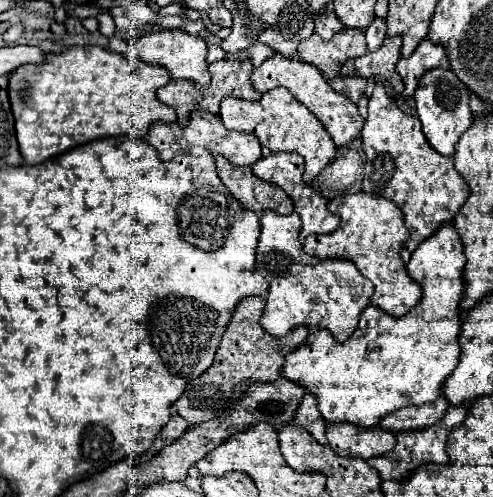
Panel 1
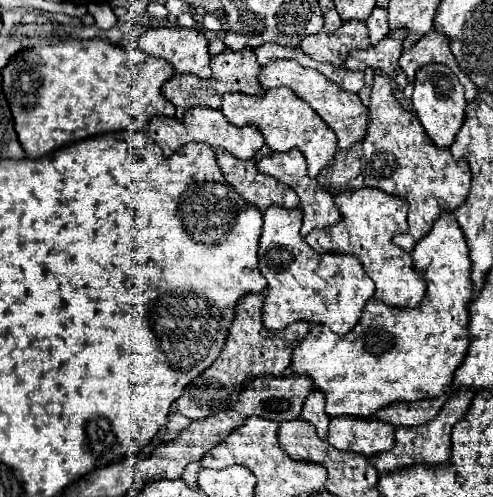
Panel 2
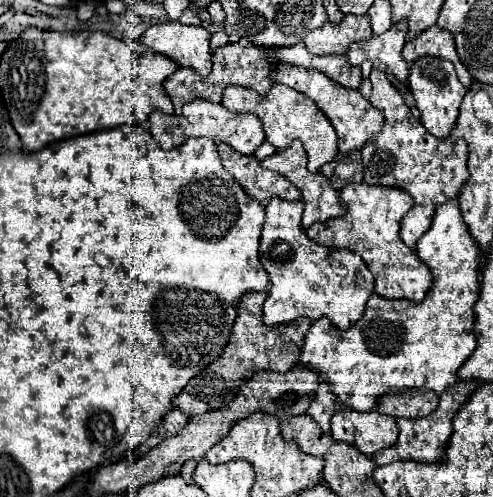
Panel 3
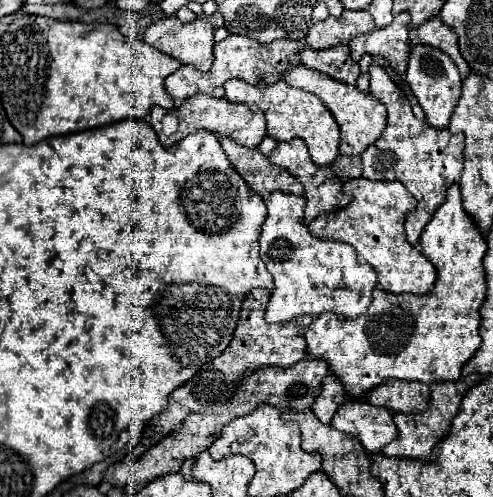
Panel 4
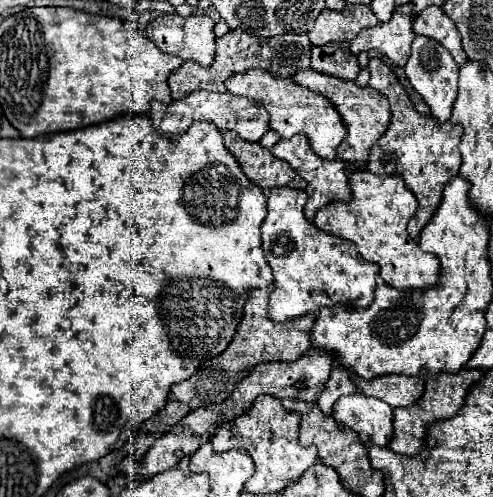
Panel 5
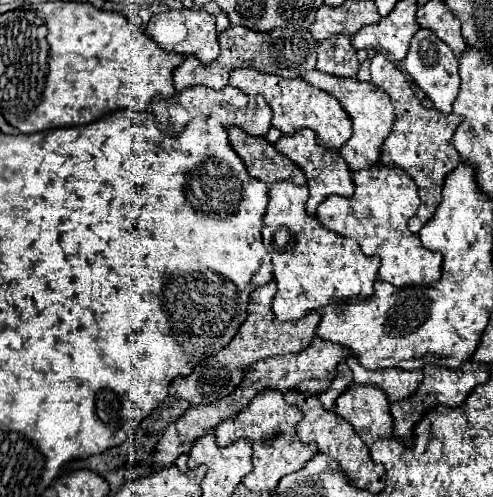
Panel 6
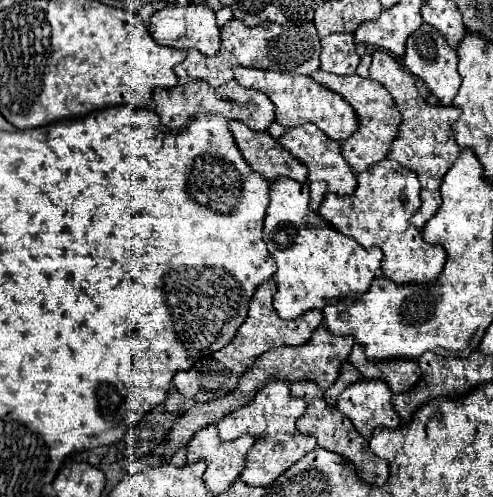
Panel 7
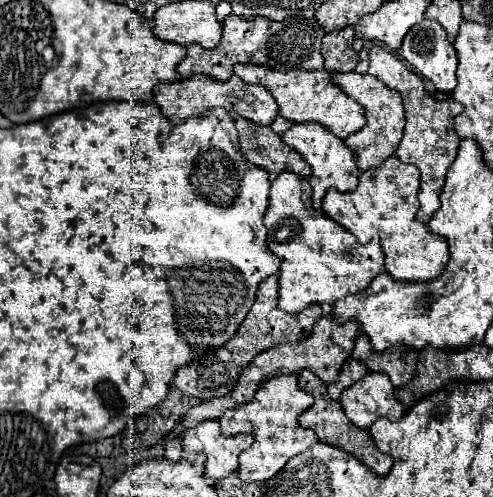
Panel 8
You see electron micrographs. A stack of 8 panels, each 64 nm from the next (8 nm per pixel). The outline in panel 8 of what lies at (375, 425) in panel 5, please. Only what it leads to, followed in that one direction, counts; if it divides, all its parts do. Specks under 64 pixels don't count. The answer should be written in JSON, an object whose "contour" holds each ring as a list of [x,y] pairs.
{"contour":[[[376,372],[366,374],[362,380],[352,384],[350,388],[346,388],[340,394],[340,406],[344,406],[344,412],[352,420],[352,424],[356,428],[360,428],[360,430],[366,430],[366,432],[378,418],[388,418],[388,420],[396,422],[396,420],[400,420],[404,416],[404,406],[396,400],[394,386],[390,384],[388,376],[376,374]]]}

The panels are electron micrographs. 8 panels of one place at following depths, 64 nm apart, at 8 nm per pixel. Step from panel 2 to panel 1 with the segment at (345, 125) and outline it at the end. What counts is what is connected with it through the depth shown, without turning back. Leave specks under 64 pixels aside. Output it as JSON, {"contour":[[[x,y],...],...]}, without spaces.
{"contour":[[[280,54],[270,56],[268,60],[264,60],[264,64],[260,64],[258,68],[254,68],[252,72],[252,84],[256,90],[260,90],[262,94],[276,88],[276,86],[284,86],[288,88],[288,92],[302,102],[310,112],[314,112],[314,116],[322,122],[322,126],[328,130],[330,138],[334,140],[336,146],[346,146],[350,144],[350,140],[358,138],[362,132],[362,118],[358,114],[358,108],[354,102],[350,102],[348,98],[344,98],[344,94],[336,94],[332,90],[332,86],[326,82],[326,78],[322,76],[322,72],[318,68],[312,68],[312,64],[300,62],[296,58],[284,58]]]}

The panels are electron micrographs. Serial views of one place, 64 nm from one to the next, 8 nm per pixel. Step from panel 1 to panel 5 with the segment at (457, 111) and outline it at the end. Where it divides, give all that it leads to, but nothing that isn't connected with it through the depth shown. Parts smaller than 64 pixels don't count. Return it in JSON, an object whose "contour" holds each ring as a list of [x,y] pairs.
{"contour":[[[416,36],[416,40],[412,42],[412,54],[408,58],[408,64],[404,66],[404,72],[412,88],[428,104],[432,116],[440,122],[448,122],[454,100],[458,96],[458,66],[452,60],[450,52],[444,46],[440,46],[436,40],[430,40],[426,36]]]}

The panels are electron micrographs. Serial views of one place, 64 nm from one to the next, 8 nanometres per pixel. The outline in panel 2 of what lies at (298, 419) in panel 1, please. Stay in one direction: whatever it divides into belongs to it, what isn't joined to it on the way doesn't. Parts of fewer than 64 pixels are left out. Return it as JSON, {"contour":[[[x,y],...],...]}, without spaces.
{"contour":[[[314,390],[310,392],[310,396],[306,398],[304,402],[304,408],[300,412],[300,418],[314,424],[316,426],[316,432],[320,436],[320,440],[326,440],[326,432],[328,432],[328,414],[324,412],[324,394]]]}

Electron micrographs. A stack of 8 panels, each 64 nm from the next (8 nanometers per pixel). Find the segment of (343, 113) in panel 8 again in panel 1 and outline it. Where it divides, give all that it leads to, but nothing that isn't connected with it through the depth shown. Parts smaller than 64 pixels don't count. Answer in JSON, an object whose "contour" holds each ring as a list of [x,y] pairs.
{"contour":[[[272,88],[258,102],[246,102],[246,100],[238,100],[238,98],[224,98],[222,104],[220,104],[220,120],[228,130],[254,134],[258,138],[258,142],[272,152],[296,152],[296,154],[300,154],[304,158],[304,166],[306,166],[304,174],[302,174],[302,180],[306,184],[310,184],[310,180],[316,178],[316,174],[336,156],[336,146],[334,146],[330,134],[320,124],[320,120],[306,106],[300,106],[298,100],[292,94],[286,92],[286,88]]]}

